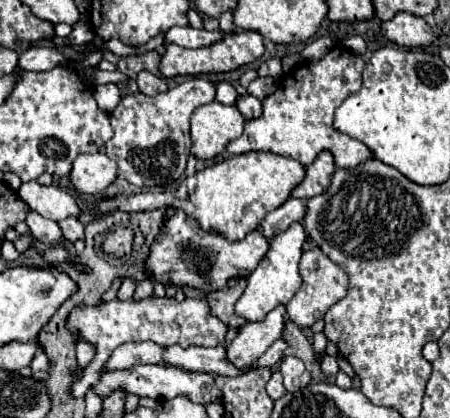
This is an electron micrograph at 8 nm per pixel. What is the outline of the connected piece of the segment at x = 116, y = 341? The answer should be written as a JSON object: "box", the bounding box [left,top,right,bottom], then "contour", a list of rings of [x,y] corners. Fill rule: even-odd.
{"box":[67,296,227,398],"contour":[[[149,296],[143,300],[109,300],[101,304],[79,304],[71,310],[67,318],[67,330],[77,340],[83,340],[95,348],[95,358],[89,362],[89,366],[83,370],[81,378],[73,384],[73,396],[83,398],[85,392],[97,384],[109,356],[113,350],[125,342],[155,342],[163,348],[179,344],[181,348],[189,346],[219,346],[225,344],[227,324],[221,322],[217,316],[211,314],[209,304],[203,298],[185,298],[183,302],[177,302],[175,298],[157,298]]]}

